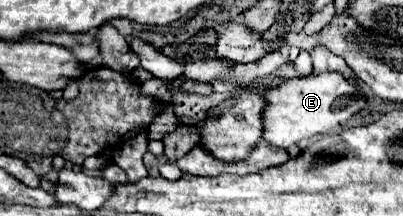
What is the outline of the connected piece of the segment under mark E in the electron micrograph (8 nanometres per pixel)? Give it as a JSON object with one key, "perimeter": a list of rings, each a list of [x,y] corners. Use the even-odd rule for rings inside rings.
{"perimeter":[[[322,73],[284,81],[280,87],[270,89],[264,95],[264,103],[262,141],[276,149],[288,149],[290,145],[320,133],[342,133],[346,121],[368,105],[368,99],[360,87],[350,85],[340,73]]]}

